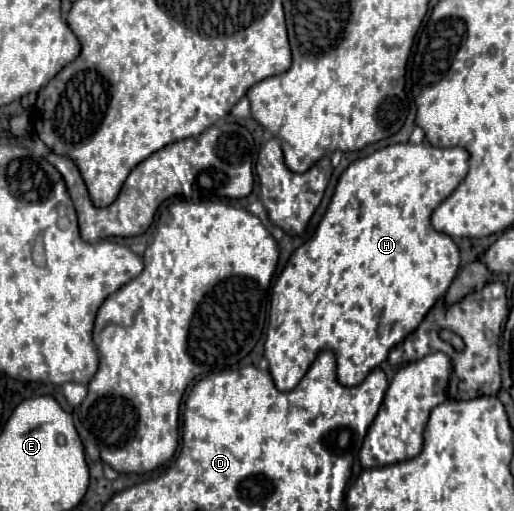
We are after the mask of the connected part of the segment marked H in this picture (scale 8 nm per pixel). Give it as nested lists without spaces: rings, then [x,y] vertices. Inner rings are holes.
[[[429,143],[389,145],[345,169],[313,239],[295,249],[271,291],[265,357],[279,391],[291,391],[323,349],[331,349],[337,357],[339,383],[359,385],[399,341],[417,329],[437,299],[445,295],[459,269],[457,245],[449,235],[435,231],[429,217],[455,191],[467,171],[469,153],[463,147],[439,149]]]

